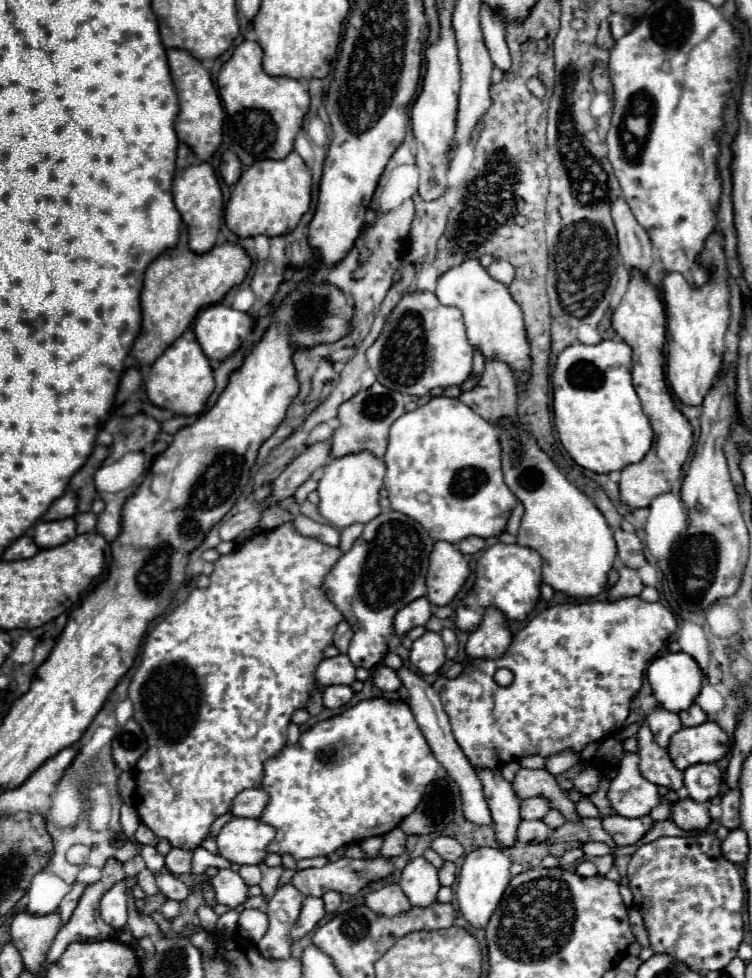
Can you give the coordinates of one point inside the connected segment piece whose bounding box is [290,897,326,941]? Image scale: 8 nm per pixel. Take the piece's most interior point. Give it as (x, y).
(312, 911)

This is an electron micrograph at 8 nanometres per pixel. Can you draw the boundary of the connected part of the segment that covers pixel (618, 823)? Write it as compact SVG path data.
M614 815L614 817L604 817L602 825L604 825L606 833L612 835L616 845L624 847L624 845L634 845L636 841L640 841L654 825L654 819L650 815L636 817L636 819L626 819L626 817Z

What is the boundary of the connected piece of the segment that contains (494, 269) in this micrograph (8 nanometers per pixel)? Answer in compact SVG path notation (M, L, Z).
M494 259L488 267L488 275L504 285L510 285L512 279L514 279L514 267L508 263L508 261L502 261L502 259Z

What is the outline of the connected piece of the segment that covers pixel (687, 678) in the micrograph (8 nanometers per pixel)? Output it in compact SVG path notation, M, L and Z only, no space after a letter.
M666 653L648 667L656 705L666 711L686 711L702 689L702 671L686 653Z

